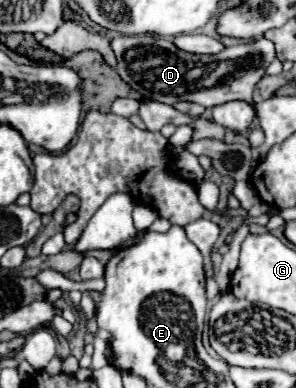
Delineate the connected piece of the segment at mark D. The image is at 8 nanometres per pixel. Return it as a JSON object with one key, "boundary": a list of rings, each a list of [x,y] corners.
{"boundary":[[[116,36],[110,40],[110,46],[118,60],[116,72],[130,88],[140,92],[142,98],[164,104],[188,100],[202,104],[204,108],[212,108],[230,100],[246,100],[254,104],[252,90],[264,76],[266,66],[274,60],[274,44],[266,38],[224,48],[212,56],[182,52],[170,40],[154,36]]]}

